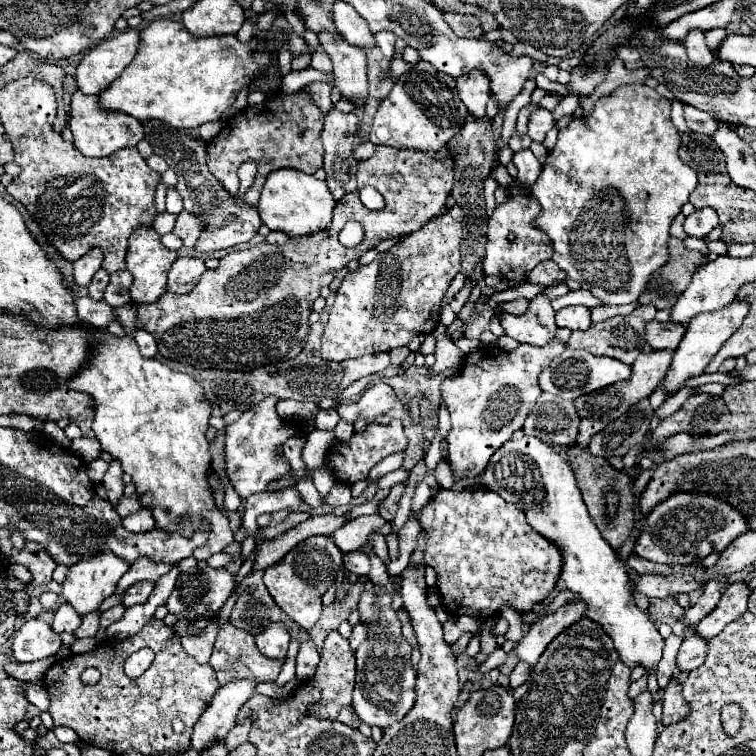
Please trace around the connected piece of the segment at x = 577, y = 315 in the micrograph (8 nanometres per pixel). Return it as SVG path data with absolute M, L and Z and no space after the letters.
M564 307L556 313L556 325L570 331L584 331L590 327L590 311L586 307Z

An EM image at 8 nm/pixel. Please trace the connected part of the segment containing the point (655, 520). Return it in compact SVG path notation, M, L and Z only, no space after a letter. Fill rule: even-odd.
M674 493L670 499L658 503L644 519L642 531L636 539L634 553L652 561L666 565L686 565L696 563L710 553L722 553L734 537L746 533L750 525L740 511L734 511L724 499L712 495L690 495Z

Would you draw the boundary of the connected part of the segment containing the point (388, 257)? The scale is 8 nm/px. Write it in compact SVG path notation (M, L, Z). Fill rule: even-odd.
M454 207L406 235L390 251L378 253L372 263L350 271L336 291L322 333L320 357L342 362L370 353L390 353L396 347L408 345L418 333L428 335L440 319L442 297L462 267L462 239L464 211Z

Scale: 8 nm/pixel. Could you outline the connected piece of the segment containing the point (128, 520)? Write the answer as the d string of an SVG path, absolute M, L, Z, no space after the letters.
M140 509L138 513L124 517L122 523L132 533L146 533L146 531L152 531L154 529L154 517L146 509Z

